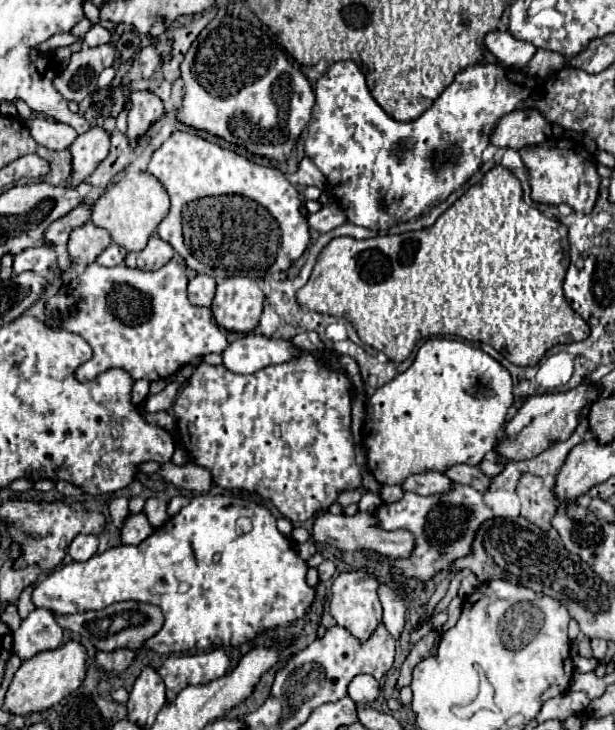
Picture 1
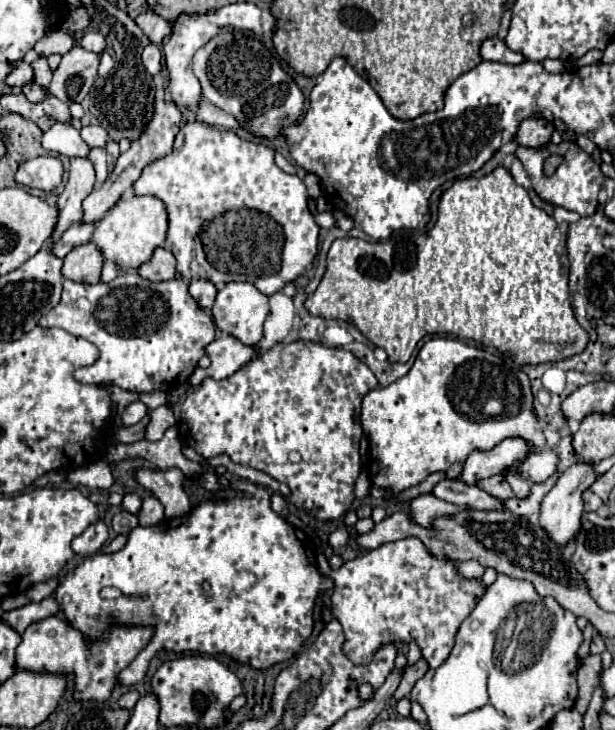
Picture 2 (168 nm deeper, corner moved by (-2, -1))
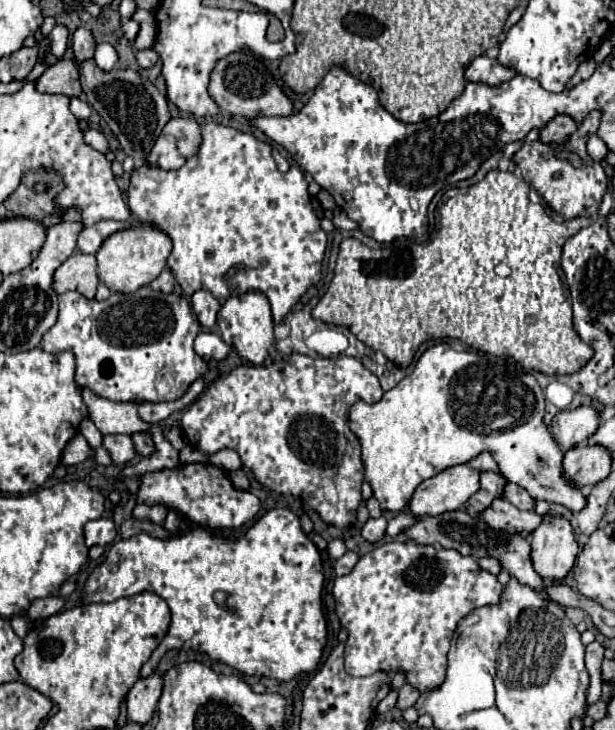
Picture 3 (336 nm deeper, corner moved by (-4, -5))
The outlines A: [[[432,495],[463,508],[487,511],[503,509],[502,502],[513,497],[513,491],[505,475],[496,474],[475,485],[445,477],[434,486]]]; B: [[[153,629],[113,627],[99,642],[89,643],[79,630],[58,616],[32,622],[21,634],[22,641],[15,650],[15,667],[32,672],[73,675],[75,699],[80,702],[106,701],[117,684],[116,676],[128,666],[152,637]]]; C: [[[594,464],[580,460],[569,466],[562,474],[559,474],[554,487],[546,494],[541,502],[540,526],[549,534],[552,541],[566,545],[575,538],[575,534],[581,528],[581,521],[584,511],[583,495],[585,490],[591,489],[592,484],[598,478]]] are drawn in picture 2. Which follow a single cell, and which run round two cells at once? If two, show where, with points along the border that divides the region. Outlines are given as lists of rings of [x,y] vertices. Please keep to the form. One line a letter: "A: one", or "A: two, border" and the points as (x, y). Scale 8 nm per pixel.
A: two, border (475, 485), (488, 493), (501, 502)
B: one
C: one

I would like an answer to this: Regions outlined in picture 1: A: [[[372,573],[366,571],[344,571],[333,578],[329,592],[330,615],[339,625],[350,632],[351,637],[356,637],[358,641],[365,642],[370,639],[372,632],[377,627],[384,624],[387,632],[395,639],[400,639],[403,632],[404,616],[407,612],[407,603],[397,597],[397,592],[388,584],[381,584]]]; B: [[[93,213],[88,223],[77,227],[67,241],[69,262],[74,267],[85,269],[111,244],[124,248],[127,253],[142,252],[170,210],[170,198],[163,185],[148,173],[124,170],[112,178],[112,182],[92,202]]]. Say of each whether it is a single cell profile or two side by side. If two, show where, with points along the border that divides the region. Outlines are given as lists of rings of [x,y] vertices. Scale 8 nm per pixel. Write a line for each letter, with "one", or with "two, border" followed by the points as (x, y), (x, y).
A: two, border (381, 584), (377, 593), (382, 608), (383, 623)
B: two, border (89, 219), (106, 231), (111, 243)

